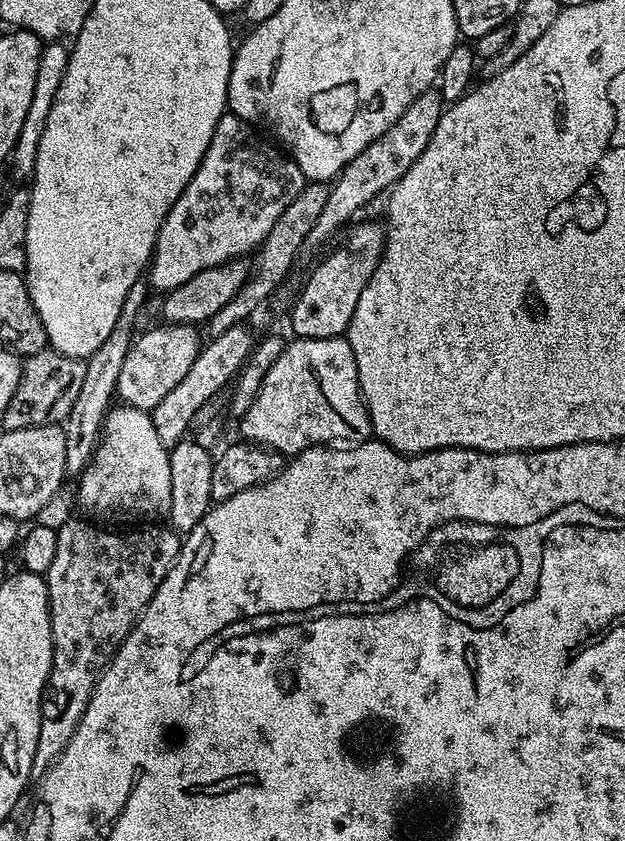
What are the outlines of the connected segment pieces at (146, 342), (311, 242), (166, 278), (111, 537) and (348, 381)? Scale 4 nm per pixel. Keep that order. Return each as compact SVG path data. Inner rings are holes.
M167 322L161 325L161 328L152 328L149 332L141 331L133 339L132 349L126 354L126 362L122 362L122 374L118 374L117 397L125 405L141 408L147 413L151 413L162 398L182 382L202 347L202 339L196 333L199 331L193 325Z
M429 90L418 94L418 98L414 98L414 102L406 106L402 118L398 118L398 122L394 122L394 126L386 130L386 134L370 142L370 146L366 146L366 150L358 154L358 158L354 158L341 170L340 175L331 181L326 206L322 206L318 222L314 222L314 227L310 229L304 242L305 249L322 247L330 236L353 219L351 216L359 208L366 207L375 196L383 197L404 177L406 170L410 170L410 166L414 166L414 162L422 158L422 150L430 146L430 138L434 138L434 129L437 128L438 118L442 118L445 107L446 101L439 91Z
M225 114L218 122L214 138L194 178L190 178L186 190L182 190L178 202L174 202L162 222L156 249L152 252L150 267L146 272L149 285L155 291L157 288L160 294L170 293L178 286L190 282L198 270L224 264L227 260L239 260L247 257L247 252L255 253L270 234L274 222L282 218L282 210L286 210L286 206L298 198L306 183L302 170L291 155L285 154L279 147L271 148L259 135L263 136L253 125L231 114Z
M68 519L56 530L58 551L54 553L54 563L46 574L52 627L52 669L48 672L48 684L44 687L44 701L40 703L38 746L34 750L32 763L32 774L36 778L43 776L44 769L58 759L62 750L66 750L70 738L74 738L74 730L78 730L78 722L90 702L101 672L136 625L162 578L166 578L170 566L174 566L182 543L175 528L163 528L160 522L149 523L149 528L140 528L137 532L120 533L111 532L111 527L101 526L91 519L81 519Z
M335 336L321 340L293 339L285 343L278 362L270 366L270 374L262 382L258 390L258 398L254 398L254 406L246 410L244 416L239 417L240 432L245 441L262 444L265 448L274 448L291 458L307 448L318 448L331 445L333 442L360 442L373 435L372 423L368 407L364 405L364 398L360 394L358 382L358 366L354 362L354 350L347 339ZM296 392L306 399L312 400L312 428L304 424L300 416L296 416Z

